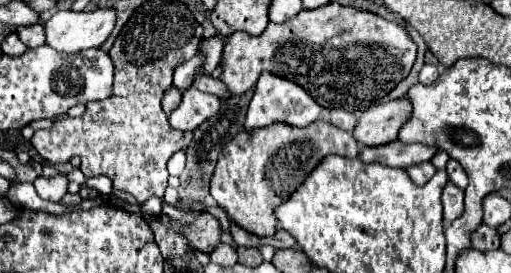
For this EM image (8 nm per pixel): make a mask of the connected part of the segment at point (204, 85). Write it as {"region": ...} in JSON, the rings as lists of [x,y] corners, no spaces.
{"region":[[[197,74],[195,80],[193,80],[193,86],[201,92],[211,92],[215,96],[219,96],[221,100],[225,100],[229,94],[227,94],[227,88],[223,86],[223,82],[219,78],[213,78],[209,74]]]}

